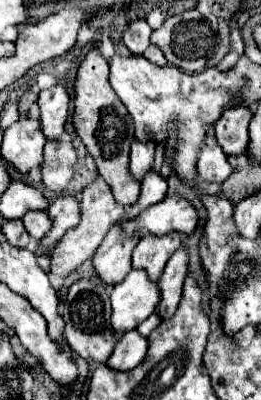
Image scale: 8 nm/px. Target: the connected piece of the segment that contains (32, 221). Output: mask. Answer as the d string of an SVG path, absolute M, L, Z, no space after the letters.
M29 211L27 215L23 215L21 221L23 221L29 237L33 237L37 241L41 237L45 237L45 233L51 229L51 219L43 211Z

